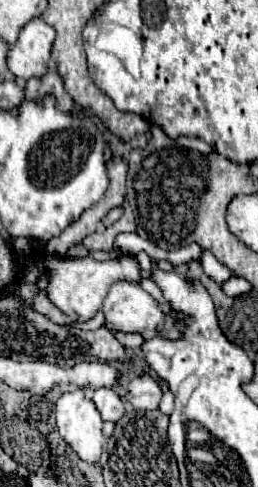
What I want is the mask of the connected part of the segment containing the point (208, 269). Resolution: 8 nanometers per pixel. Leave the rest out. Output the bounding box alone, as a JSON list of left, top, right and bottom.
[200,249,232,283]

